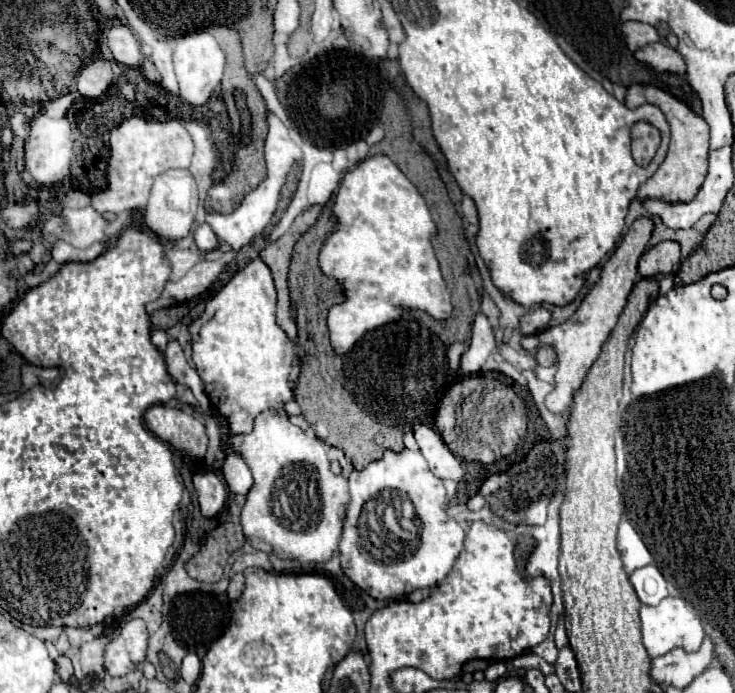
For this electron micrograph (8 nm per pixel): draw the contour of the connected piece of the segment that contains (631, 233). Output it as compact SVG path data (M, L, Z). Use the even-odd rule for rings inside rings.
M647 216L637 218L629 226L629 230L623 236L621 244L617 246L617 250L605 262L599 282L583 298L583 302L579 304L577 312L565 324L555 326L555 328L547 328L545 332L539 334L541 344L553 346L555 352L557 352L557 366L559 366L559 370L555 374L555 382L557 384L555 384L553 394L549 394L545 398L545 406L551 412L561 412L561 414L567 412L567 408L571 406L571 400L573 400L573 392L581 386L587 370L591 368L591 364L599 356L603 342L611 334L611 330L613 330L613 326L615 326L621 310L625 308L629 292L631 292L631 288L637 282L639 260L641 260L641 256L643 256L643 252L645 252L645 248L649 244L649 240L651 240L653 228L655 228L655 224L653 224L651 218L647 218Z

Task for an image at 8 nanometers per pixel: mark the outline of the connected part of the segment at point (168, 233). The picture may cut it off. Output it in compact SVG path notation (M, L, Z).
M167 170L157 176L151 188L149 204L145 210L145 224L163 240L181 240L193 228L195 214L197 214L197 202L199 202L197 182L193 174L189 170Z

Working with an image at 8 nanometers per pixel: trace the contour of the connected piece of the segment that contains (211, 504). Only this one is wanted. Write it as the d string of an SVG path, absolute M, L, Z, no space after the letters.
M209 472L195 474L193 476L193 486L195 486L195 492L197 492L201 512L209 518L215 516L227 500L227 490L225 490L223 484L219 484L219 476L209 474Z

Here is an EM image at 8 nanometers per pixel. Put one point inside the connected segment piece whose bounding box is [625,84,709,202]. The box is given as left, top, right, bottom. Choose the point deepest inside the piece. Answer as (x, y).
(679, 178)

